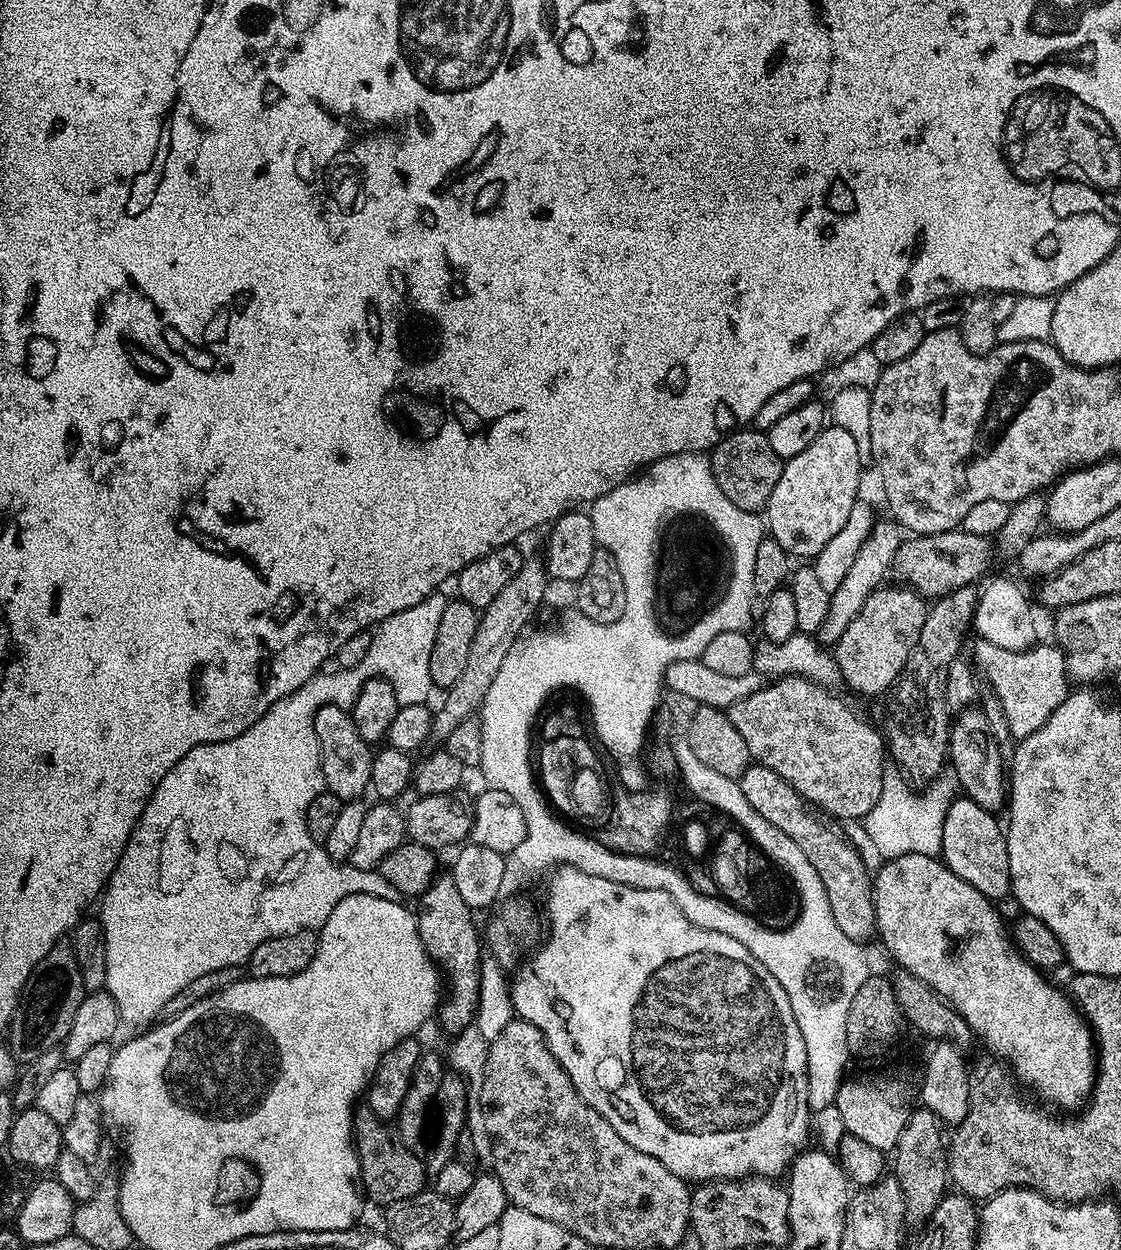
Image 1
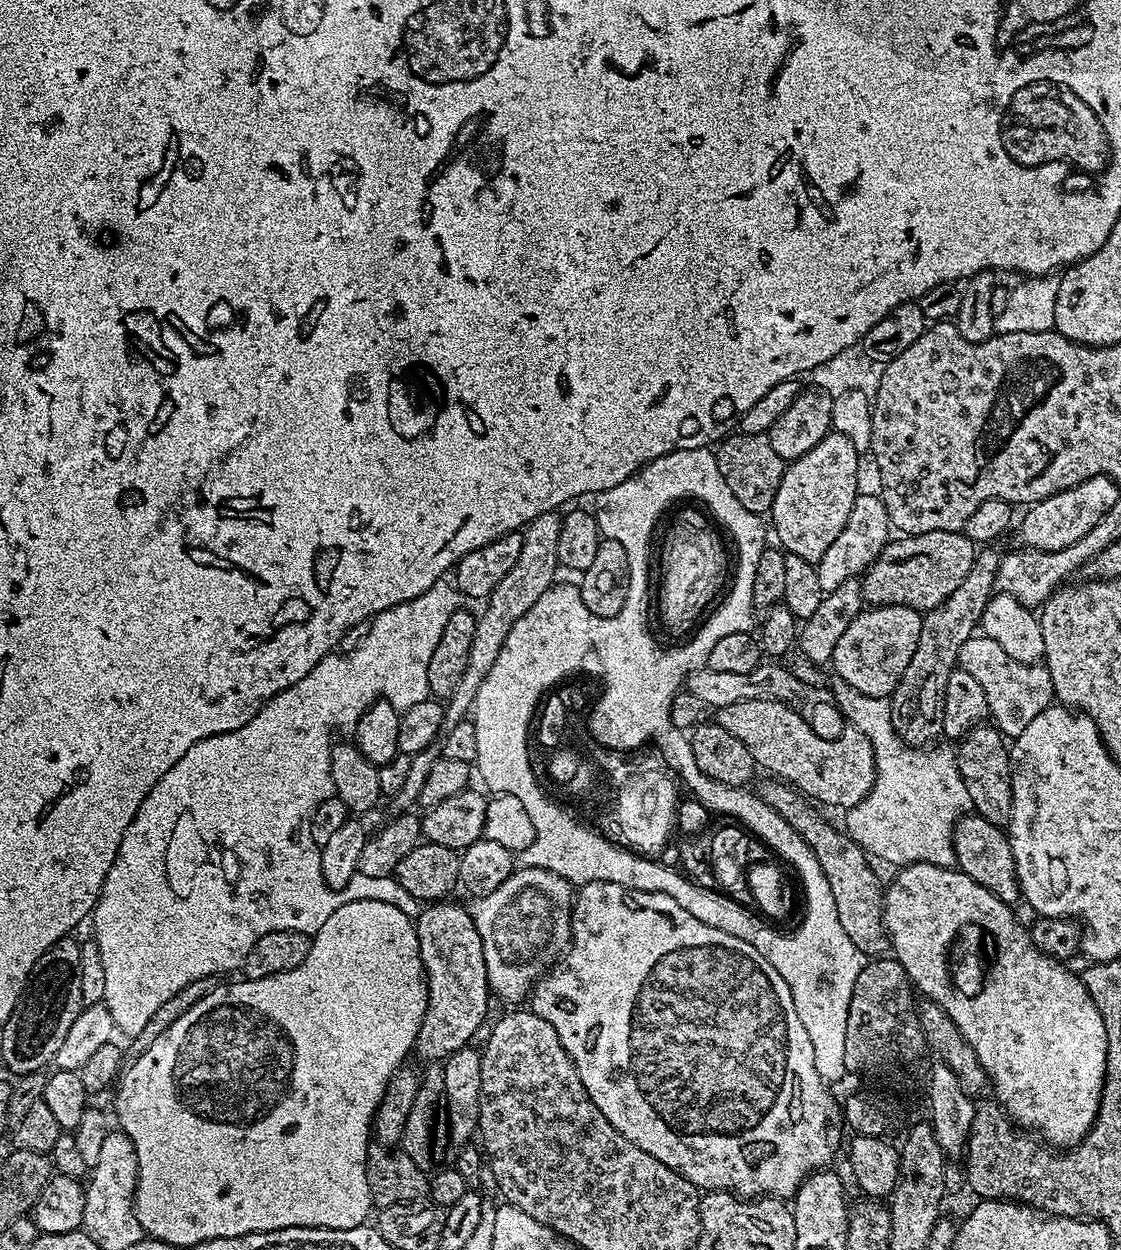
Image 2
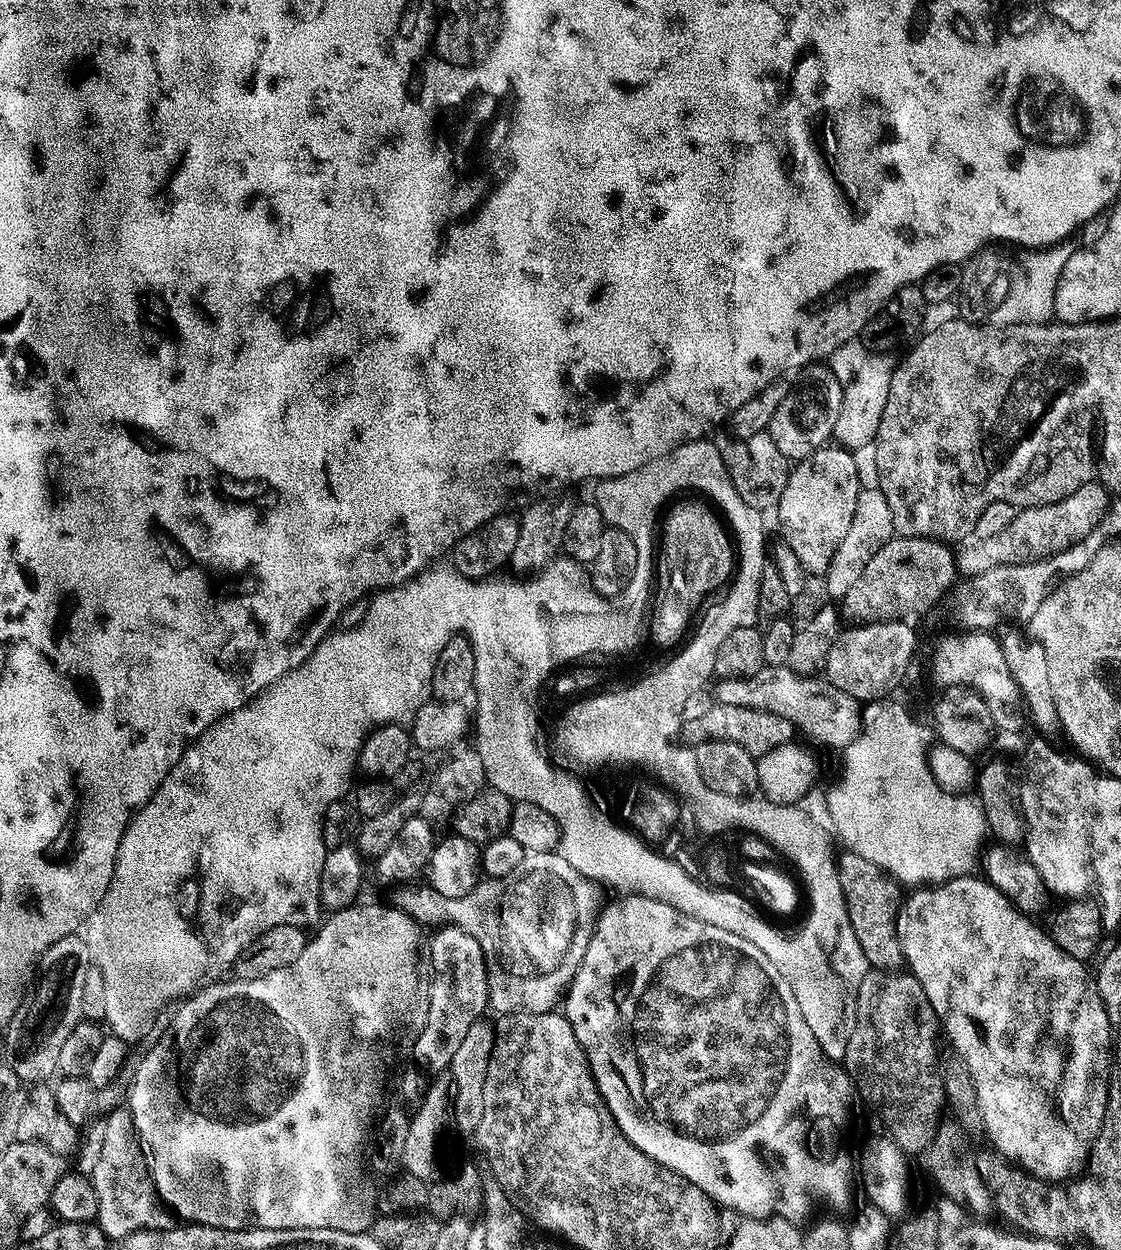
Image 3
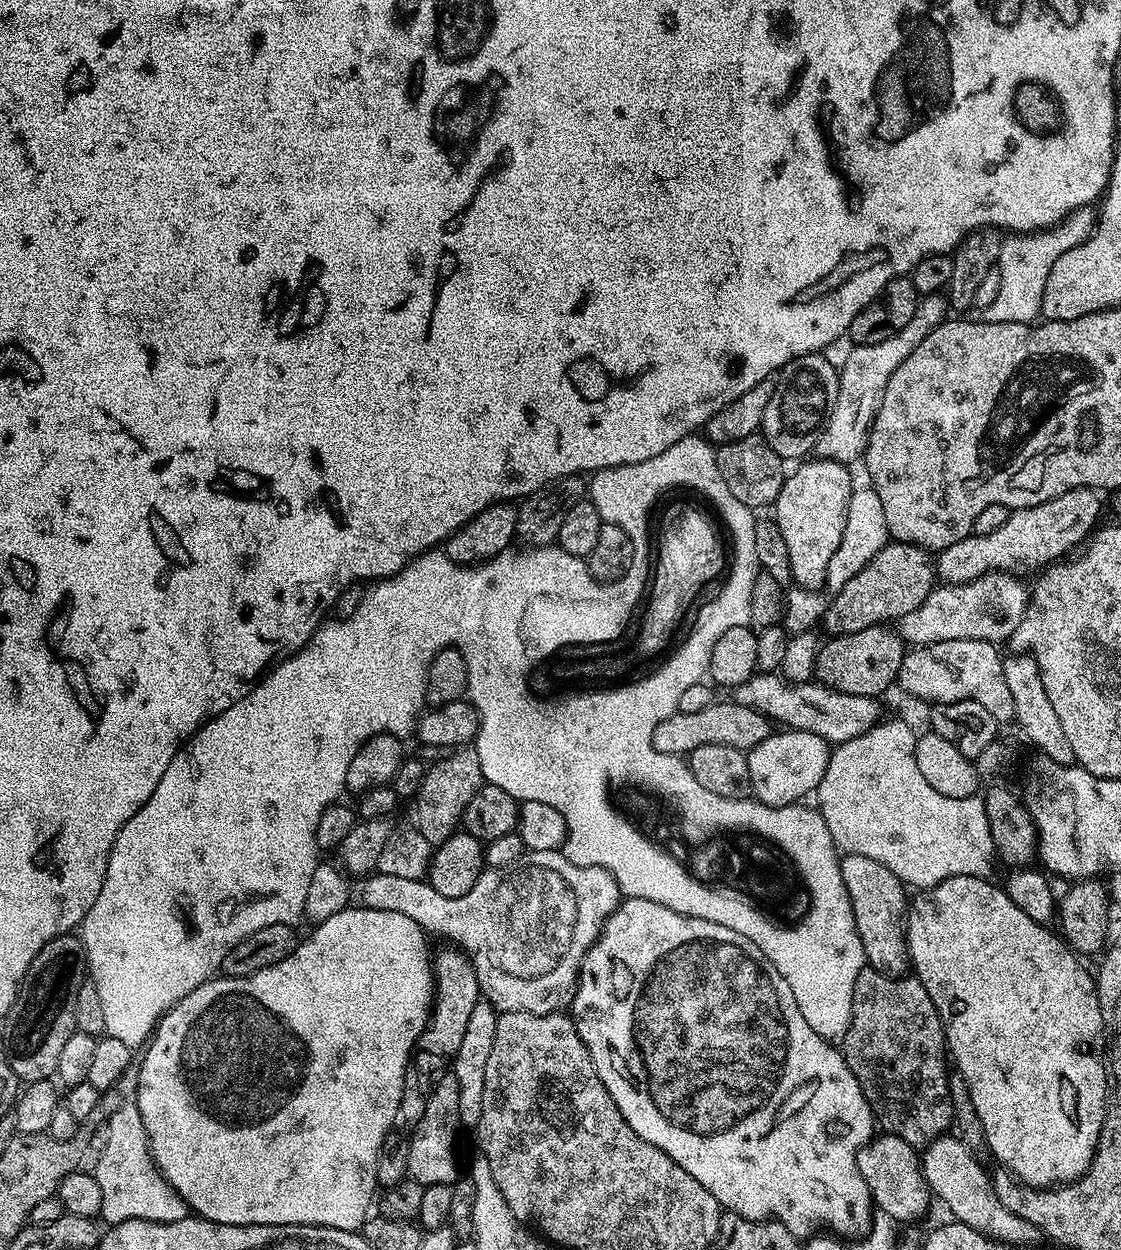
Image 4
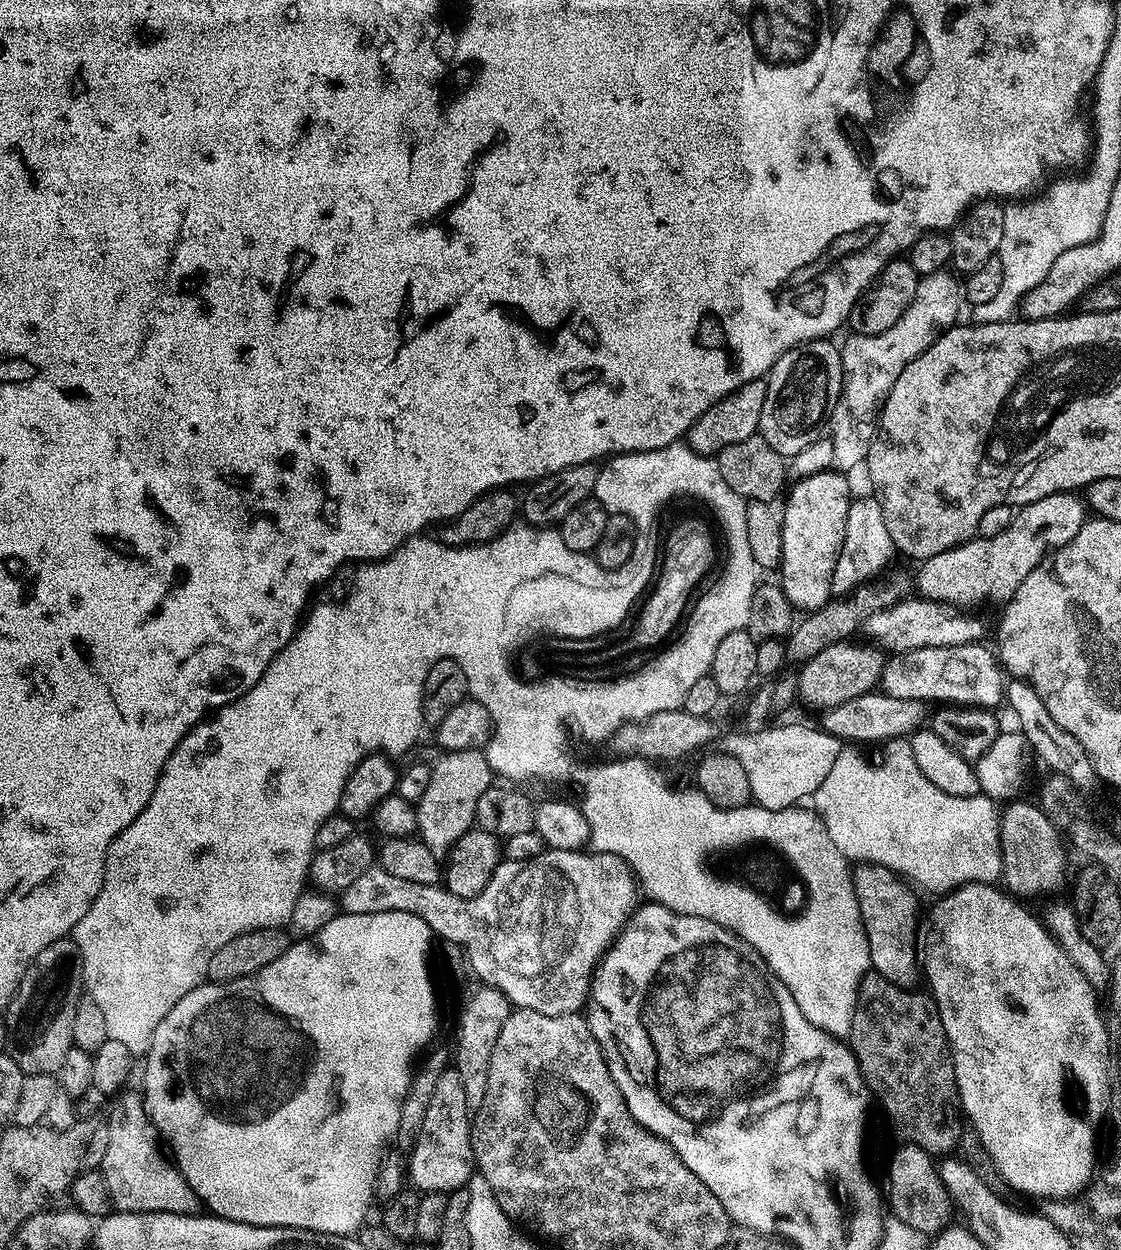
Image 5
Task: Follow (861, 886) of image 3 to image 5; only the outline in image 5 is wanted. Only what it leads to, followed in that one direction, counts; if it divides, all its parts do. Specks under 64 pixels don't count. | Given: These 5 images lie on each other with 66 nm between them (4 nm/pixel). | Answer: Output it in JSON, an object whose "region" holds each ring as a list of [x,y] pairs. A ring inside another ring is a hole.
{"region":[[[860,862],[851,869],[852,885],[870,950],[870,968],[882,978],[894,982],[900,988],[912,988],[918,980],[918,920],[916,924],[916,896],[913,889],[897,873],[881,864]]]}

